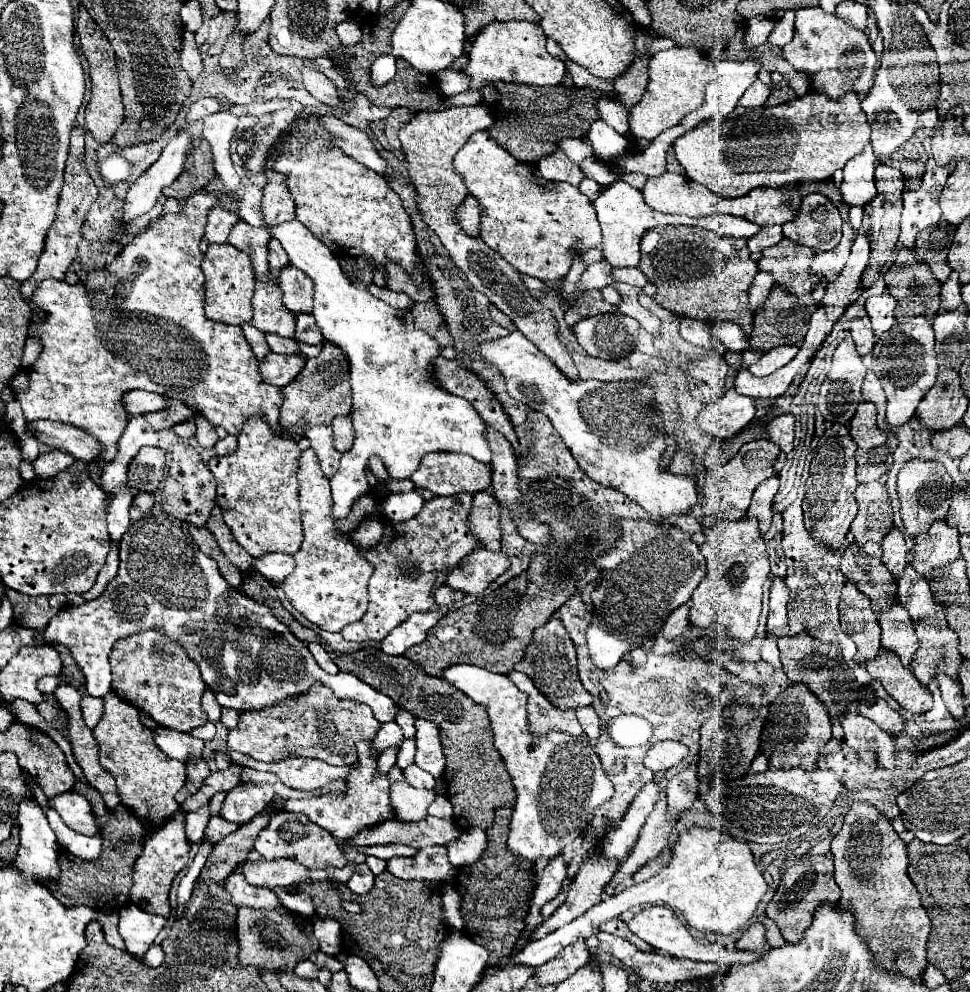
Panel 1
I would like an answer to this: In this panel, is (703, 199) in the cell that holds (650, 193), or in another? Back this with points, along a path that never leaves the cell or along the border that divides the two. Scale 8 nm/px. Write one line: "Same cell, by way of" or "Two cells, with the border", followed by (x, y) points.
Same cell, by way of (677, 200)

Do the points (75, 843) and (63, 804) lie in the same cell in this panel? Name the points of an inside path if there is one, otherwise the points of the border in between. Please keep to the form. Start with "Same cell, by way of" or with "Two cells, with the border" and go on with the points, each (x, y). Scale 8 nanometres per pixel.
Two cells, with the border (50, 807), (76, 833), (89, 837), (102, 837)

